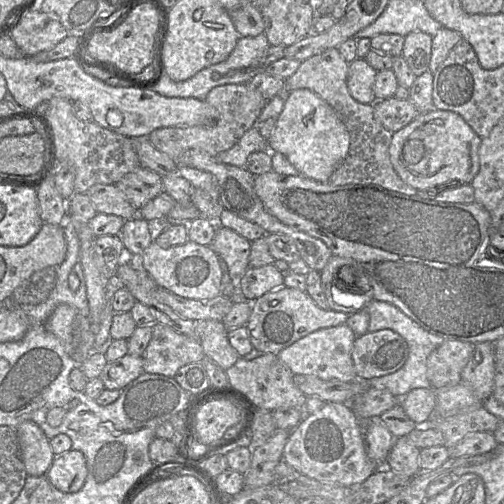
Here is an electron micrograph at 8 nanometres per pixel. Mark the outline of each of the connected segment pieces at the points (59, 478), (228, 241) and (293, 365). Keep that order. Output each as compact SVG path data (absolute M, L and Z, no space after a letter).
M71 449L55 456L46 476L48 481L61 492L75 493L83 487L87 474L84 454Z
M217 225L211 247L226 265L234 283L238 283L249 267L250 246L251 242L236 231Z
M347 324L322 328L295 341L277 356L295 374L313 375L323 380L350 382L356 379L352 349L357 335Z

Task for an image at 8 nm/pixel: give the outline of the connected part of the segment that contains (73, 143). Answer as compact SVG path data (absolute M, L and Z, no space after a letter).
M53 98L49 103L48 114L43 116L51 129L58 164L69 164L74 168L74 193L85 193L95 184L116 184L126 174L140 166L135 150L135 139L112 132L94 121L79 120L74 114L72 102L68 99Z

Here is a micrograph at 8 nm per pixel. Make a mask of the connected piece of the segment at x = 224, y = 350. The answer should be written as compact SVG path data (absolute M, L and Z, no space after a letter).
M201 320L196 322L196 337L205 357L224 371L232 367L240 357L229 343L227 331L222 321Z

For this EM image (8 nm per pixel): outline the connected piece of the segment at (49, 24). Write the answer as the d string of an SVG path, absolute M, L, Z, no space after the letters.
M37 7L22 16L10 35L23 55L33 56L54 48L68 36L68 31L55 15L44 13Z

